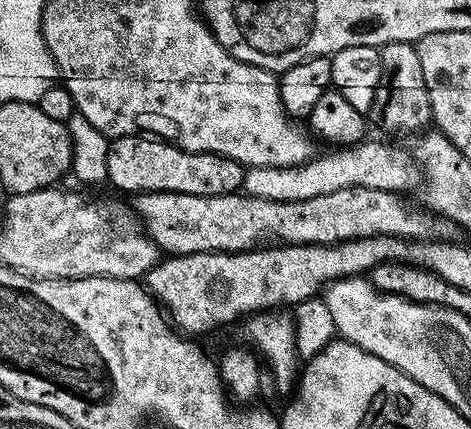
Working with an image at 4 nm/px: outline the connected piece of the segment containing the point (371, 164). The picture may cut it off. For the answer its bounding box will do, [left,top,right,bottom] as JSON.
[242,140,421,200]

